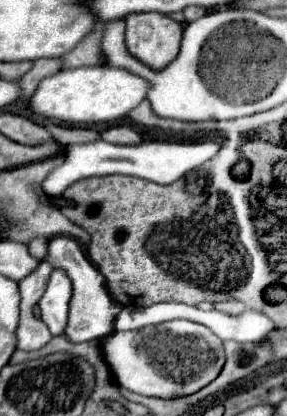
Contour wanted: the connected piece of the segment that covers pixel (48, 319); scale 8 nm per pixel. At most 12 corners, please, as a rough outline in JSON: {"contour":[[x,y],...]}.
{"contour":[[61,270],[51,274],[38,305],[53,336],[63,334],[72,296]]}

